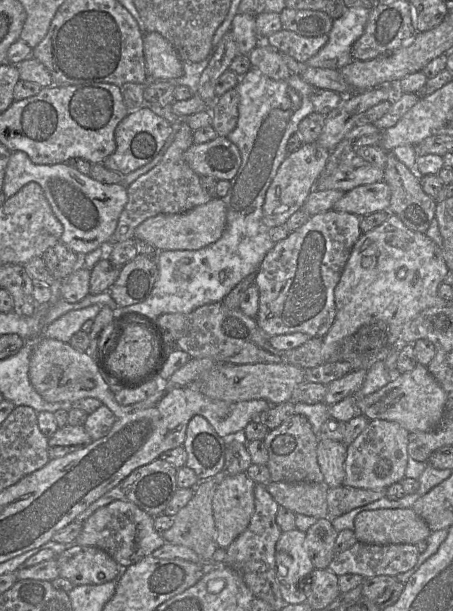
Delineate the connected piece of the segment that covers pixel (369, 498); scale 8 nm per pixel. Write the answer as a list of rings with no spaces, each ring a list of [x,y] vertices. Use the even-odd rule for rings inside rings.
[[[339,486],[327,489],[329,519],[386,497],[387,488],[360,489]]]

